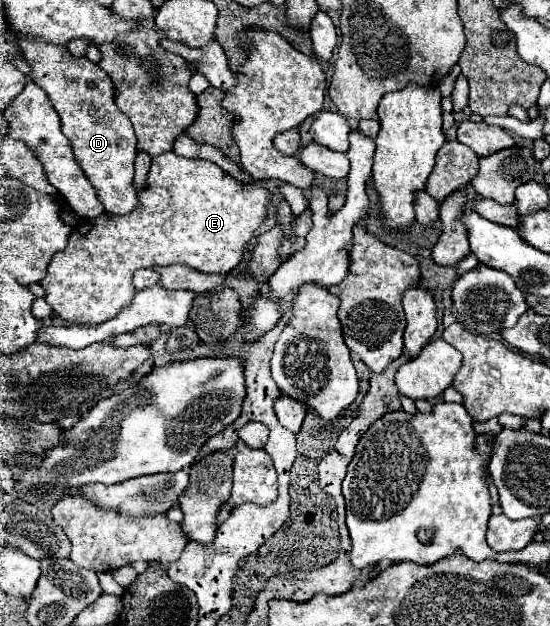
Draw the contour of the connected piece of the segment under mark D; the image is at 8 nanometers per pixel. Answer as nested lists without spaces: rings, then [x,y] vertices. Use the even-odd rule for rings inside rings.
[[[18,37],[18,45],[22,55],[26,57],[28,65],[30,65],[30,79],[46,91],[46,95],[50,97],[56,113],[62,119],[62,133],[70,139],[72,149],[74,149],[74,159],[76,163],[82,167],[86,179],[90,179],[90,185],[94,187],[100,203],[104,205],[104,209],[108,213],[126,213],[132,211],[138,205],[136,199],[136,189],[132,185],[134,179],[134,157],[136,157],[136,135],[132,129],[132,123],[126,115],[122,115],[122,111],[118,111],[116,103],[114,103],[114,83],[112,79],[106,75],[106,71],[102,71],[96,63],[88,61],[86,57],[74,57],[70,55],[70,51],[66,47],[60,45],[46,45],[46,43],[34,43],[28,39]]]

